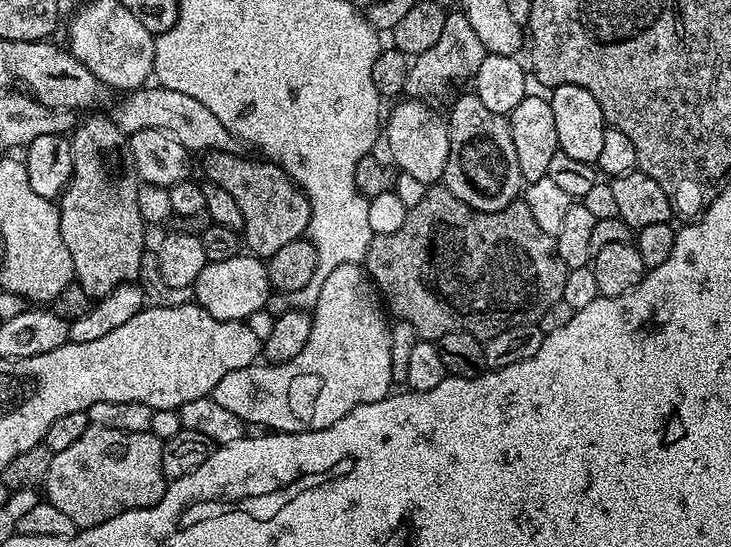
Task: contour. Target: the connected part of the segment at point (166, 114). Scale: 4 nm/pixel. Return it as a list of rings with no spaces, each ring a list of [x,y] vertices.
[[[159,86],[137,88],[123,97],[120,109],[114,113],[114,119],[126,134],[157,128],[171,134],[189,153],[207,154],[210,152],[236,152],[238,141],[218,118],[214,118],[211,110],[206,110],[198,98],[190,98],[190,94],[181,94],[178,90],[166,90]]]

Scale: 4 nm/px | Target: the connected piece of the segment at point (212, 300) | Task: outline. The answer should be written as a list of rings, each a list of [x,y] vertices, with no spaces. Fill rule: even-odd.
[[[241,254],[226,262],[207,264],[194,285],[194,300],[206,314],[219,320],[247,321],[250,314],[265,311],[270,300],[267,263],[259,256]]]

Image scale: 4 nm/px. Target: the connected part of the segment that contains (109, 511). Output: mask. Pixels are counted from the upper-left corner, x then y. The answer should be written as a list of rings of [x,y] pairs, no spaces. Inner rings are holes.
[[[89,426],[78,442],[53,455],[42,492],[47,503],[58,506],[58,510],[62,510],[62,514],[69,516],[70,522],[81,529],[93,528],[135,508],[148,508],[151,504],[157,504],[168,485],[169,481],[162,474],[162,442],[157,436],[151,432],[123,432]]]

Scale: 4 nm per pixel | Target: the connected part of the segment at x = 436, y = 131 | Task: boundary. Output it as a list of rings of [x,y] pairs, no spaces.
[[[420,98],[397,101],[389,120],[387,117],[384,131],[386,130],[388,138],[391,161],[401,171],[413,175],[418,182],[432,186],[439,183],[444,176],[446,158],[449,157],[449,130],[443,113],[438,113],[425,104],[427,103]]]

